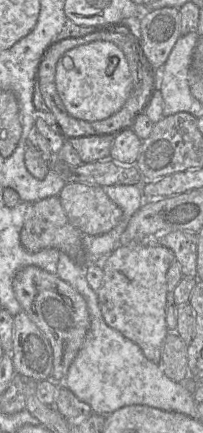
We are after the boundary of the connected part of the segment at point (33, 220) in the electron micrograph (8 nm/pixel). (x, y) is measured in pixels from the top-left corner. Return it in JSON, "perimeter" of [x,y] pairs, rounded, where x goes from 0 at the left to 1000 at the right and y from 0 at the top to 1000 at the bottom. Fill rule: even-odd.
{"perimeter":[[[256,453],[163,469],[153,501],[108,524],[99,557],[118,575],[148,584],[266,573],[340,591],[404,617],[424,617],[433,610],[429,587],[409,568],[409,543],[409,538],[345,515],[291,455]]]}

